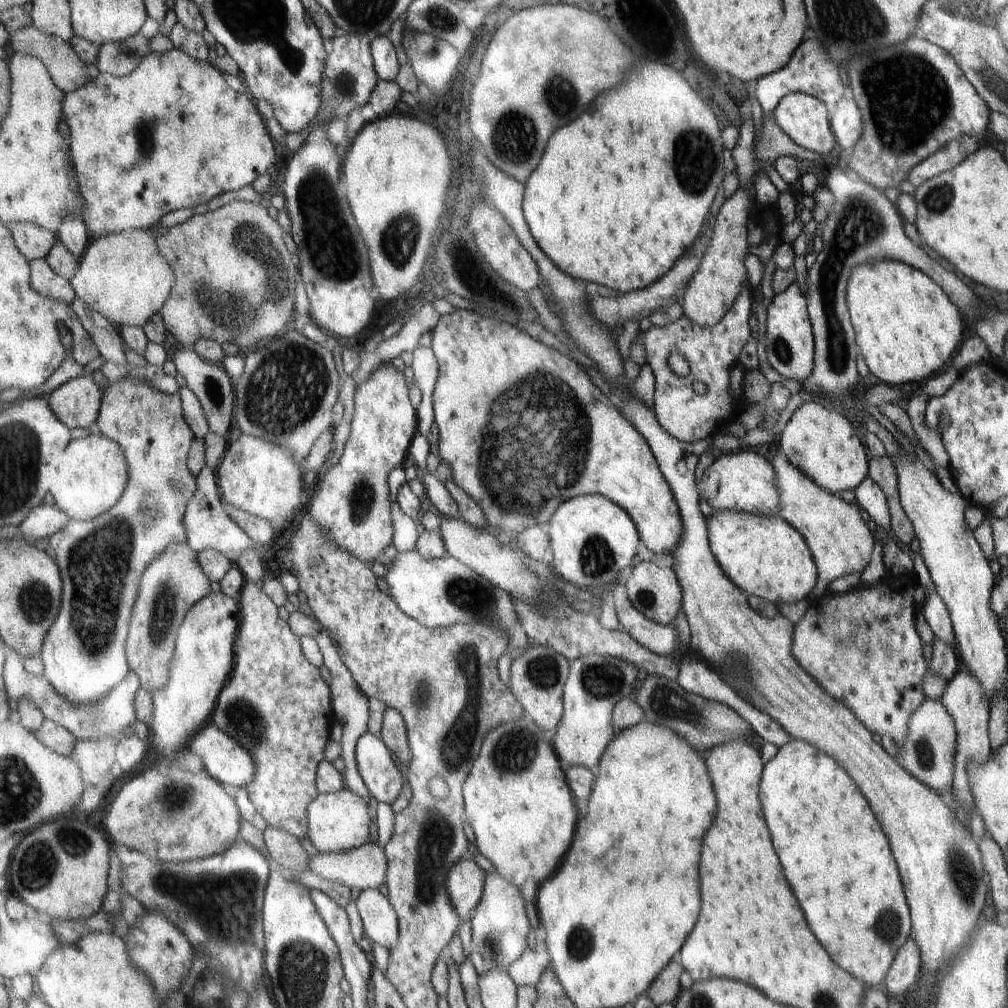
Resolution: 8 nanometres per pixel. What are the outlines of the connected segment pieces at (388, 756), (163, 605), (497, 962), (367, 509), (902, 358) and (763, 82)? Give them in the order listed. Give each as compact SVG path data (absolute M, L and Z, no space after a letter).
M368 732L360 738L357 760L366 785L379 801L394 804L404 791L404 776L398 760L386 742L376 734Z
M190 544L170 546L170 549L149 567L142 584L142 602L138 602L138 614L134 614L134 630L130 632L130 664L132 672L141 676L143 688L150 694L169 684L171 663L177 654L177 639L182 624L189 617L190 610L212 594L212 582L205 574L199 553L194 551Z
M498 871L489 873L485 898L472 918L474 950L485 958L489 967L508 971L529 949L528 934L532 930L532 922L520 891L518 886L505 880Z
M386 362L367 382L359 386L355 396L352 430L343 457L338 464L322 473L322 482L317 488L316 496L310 496L308 512L321 524L327 537L343 551L349 551L369 566L376 561L380 552L384 553L390 544L395 543L390 474L396 468L403 468L406 458L412 453L421 422L418 410L410 400L412 382L412 378L406 376L402 369Z
M871 259L853 267L846 305L855 342L870 373L894 388L944 371L962 340L963 316L948 296L920 270L891 259Z
M810 39L798 46L787 66L758 80L756 98L762 107L763 114L770 117L782 98L788 94L803 93L815 97L830 109L843 98L845 90L846 86L837 64L830 59L827 51L815 39Z

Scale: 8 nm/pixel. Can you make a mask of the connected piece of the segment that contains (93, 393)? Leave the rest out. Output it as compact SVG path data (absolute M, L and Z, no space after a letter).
M92 374L76 378L48 396L51 410L70 429L94 430L100 415L105 392Z

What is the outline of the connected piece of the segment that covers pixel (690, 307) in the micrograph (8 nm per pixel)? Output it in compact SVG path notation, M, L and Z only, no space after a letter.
M748 186L745 189L738 188L731 198L721 200L722 205L718 216L714 219L709 244L682 302L686 315L701 326L718 325L737 301L740 286L746 282L746 270L742 262L748 246L746 220L748 220L751 197L752 188Z

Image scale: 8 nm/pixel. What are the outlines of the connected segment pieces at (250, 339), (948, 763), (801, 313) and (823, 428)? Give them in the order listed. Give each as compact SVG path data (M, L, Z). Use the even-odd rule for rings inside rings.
M234 201L216 211L195 215L186 224L170 228L166 236L157 236L162 257L170 262L170 266L174 266L174 272L178 274L178 286L174 288L170 302L166 302L160 314L168 331L179 343L184 347L192 347L203 339L211 339L223 346L228 342L235 343L250 354L264 347L264 343L288 334L286 328L288 324L292 324L292 318L295 318L296 282L300 272L296 270L294 256L284 242L284 234L286 234L284 228L271 216L266 206L254 202Z
M924 699L920 708L908 720L908 738L898 748L902 768L912 778L934 790L942 797L948 797L954 776L956 756L956 728L954 720L939 700Z
M796 282L793 283L784 293L775 295L768 306L765 352L768 363L778 376L803 382L812 375L814 369L815 343L807 312L807 298L800 289Z
M816 402L802 404L794 412L784 431L777 436L779 452L783 453L786 459L808 479L834 495L857 490L858 486L861 486L862 482L866 481L869 476L866 450L860 441L848 419L834 410L830 410L829 407L816 404Z

